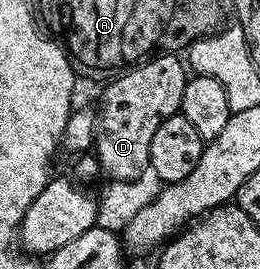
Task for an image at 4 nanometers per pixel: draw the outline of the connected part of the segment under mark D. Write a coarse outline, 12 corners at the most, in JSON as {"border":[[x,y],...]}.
{"border":[[156,55],[112,79],[93,145],[112,181],[150,165],[189,72]]}

